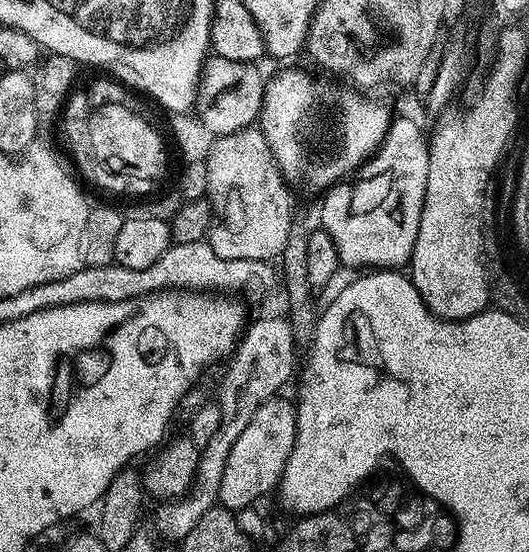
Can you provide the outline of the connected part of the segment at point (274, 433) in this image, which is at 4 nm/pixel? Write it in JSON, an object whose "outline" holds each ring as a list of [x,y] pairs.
{"outline":[[[278,395],[278,403],[269,403],[269,401],[264,401],[264,403],[266,407],[260,405],[262,411],[256,409],[258,419],[252,419],[254,427],[250,427],[250,431],[244,431],[246,435],[240,433],[240,437],[236,439],[238,447],[232,447],[231,451],[234,455],[228,455],[230,467],[224,467],[224,477],[221,478],[220,493],[218,494],[219,504],[233,511],[253,506],[256,499],[277,488],[281,482],[284,465],[291,455],[291,447],[295,443],[295,413],[297,408],[293,400],[291,398],[289,400],[287,396]]]}

